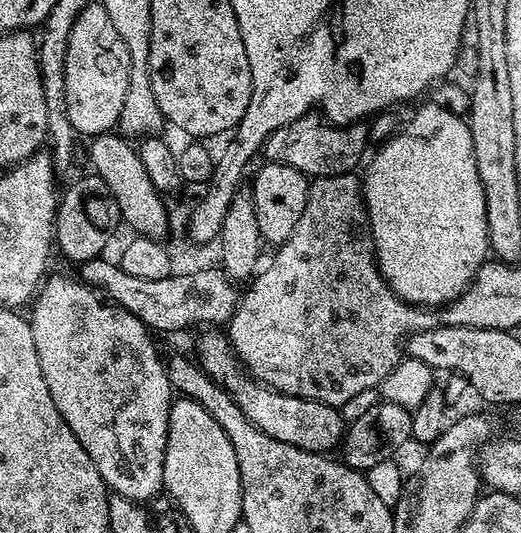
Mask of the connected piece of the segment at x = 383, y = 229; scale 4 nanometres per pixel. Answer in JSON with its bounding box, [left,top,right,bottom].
[361,104,491,308]

